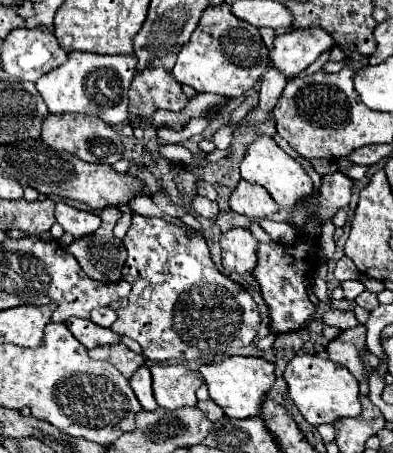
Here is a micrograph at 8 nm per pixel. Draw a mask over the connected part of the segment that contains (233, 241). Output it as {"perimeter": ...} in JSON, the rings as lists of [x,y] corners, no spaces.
{"perimeter":[[[238,228],[228,230],[220,238],[222,246],[222,266],[230,272],[244,274],[252,272],[258,266],[258,240],[250,230]]]}

